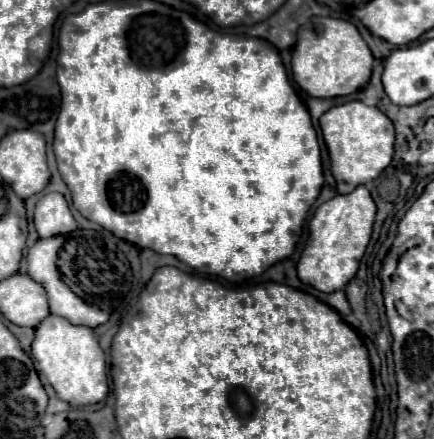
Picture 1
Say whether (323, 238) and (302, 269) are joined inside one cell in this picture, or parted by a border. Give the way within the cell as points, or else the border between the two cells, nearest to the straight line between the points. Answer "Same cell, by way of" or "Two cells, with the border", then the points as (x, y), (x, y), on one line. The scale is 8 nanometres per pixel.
Same cell, by way of (304, 258)

